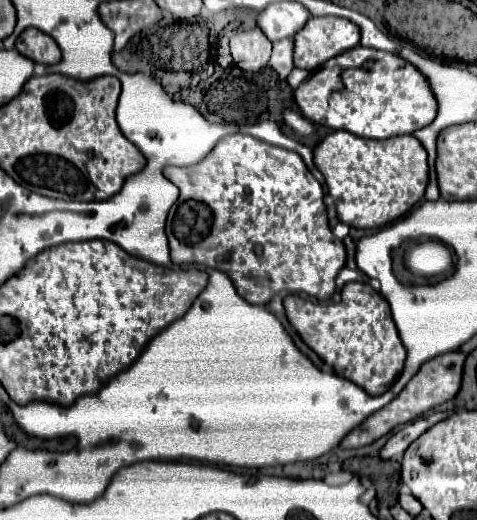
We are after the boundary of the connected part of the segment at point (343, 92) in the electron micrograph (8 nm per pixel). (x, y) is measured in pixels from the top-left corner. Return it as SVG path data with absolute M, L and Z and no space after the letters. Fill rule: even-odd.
M361 45L329 59L325 65L317 67L317 71L311 71L309 77L295 89L295 103L305 119L367 139L389 139L395 135L413 133L429 125L437 115L437 101L431 87L411 63L395 53L365 49Z

